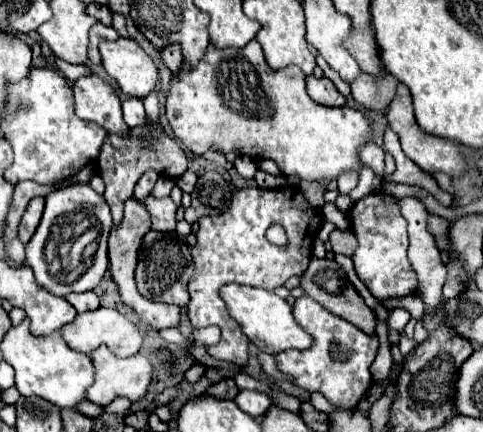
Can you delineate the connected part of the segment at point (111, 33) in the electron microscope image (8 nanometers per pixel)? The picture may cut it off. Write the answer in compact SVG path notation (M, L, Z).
M96 23L90 31L90 63L98 65L100 63L100 51L98 51L98 45L102 41L116 41L120 35L114 27L106 27L102 23Z

